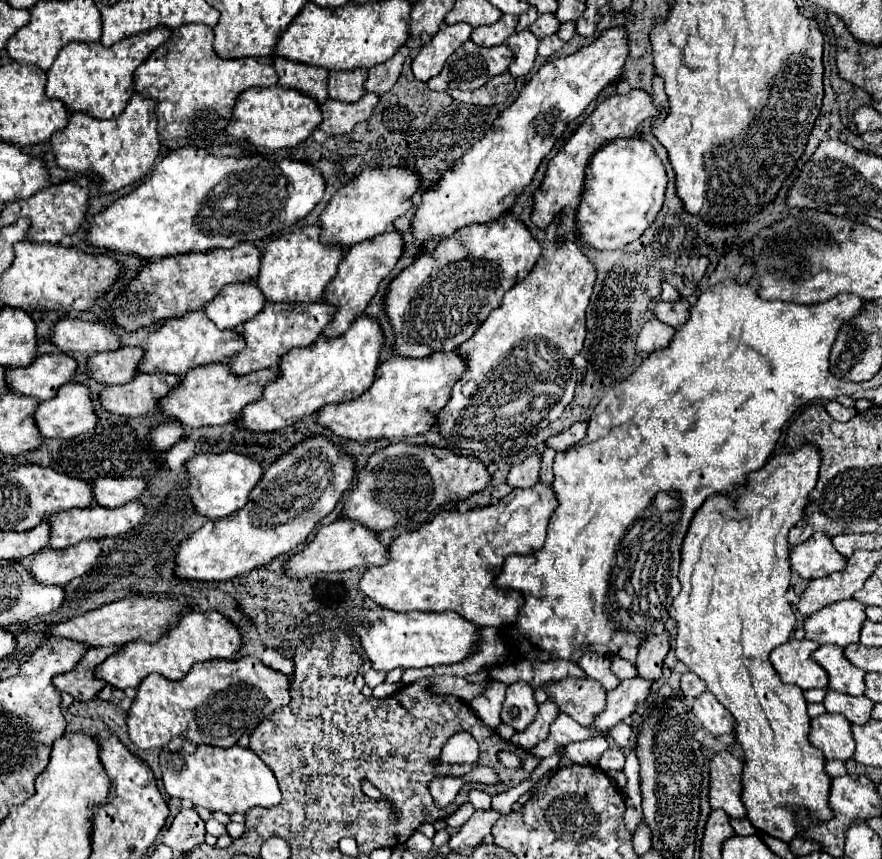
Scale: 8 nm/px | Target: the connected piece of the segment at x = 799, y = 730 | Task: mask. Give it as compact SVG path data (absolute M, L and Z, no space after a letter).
M814 446L798 448L792 454L780 452L764 468L748 474L746 484L738 488L736 496L710 496L698 508L684 538L680 562L682 590L672 602L672 616L678 622L676 658L706 682L708 690L736 720L736 740L744 750L742 802L748 810L748 820L758 832L768 832L782 842L798 834L794 814L800 806L810 808L820 820L832 818L828 808L830 776L824 772L824 754L808 740L810 718L806 714L806 700L800 688L780 682L770 662L772 650L788 642L796 624L794 610L786 600L790 588L786 536L800 520L808 492L816 486L818 462L820 454Z

